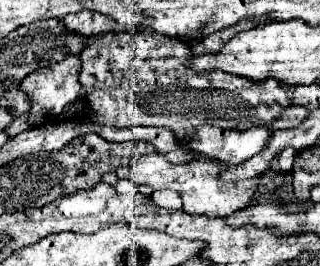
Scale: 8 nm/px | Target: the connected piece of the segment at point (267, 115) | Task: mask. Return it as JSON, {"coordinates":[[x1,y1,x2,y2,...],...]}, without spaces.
{"coordinates":[[108,32,100,38,96,38,94,42,90,42,80,58,82,58,82,72,80,72,80,82,84,86,84,90,88,92,88,100,90,100,90,108,92,108,92,114,88,114,90,122,94,124,102,124,102,126,114,126,114,128,134,128,134,126,164,126,164,128,196,128,200,124,210,124,210,126,218,126,218,128,226,128,226,130,246,130,246,128,252,128,252,126,270,126,272,120,276,120,288,106,290,106,290,98,288,98,288,92,282,88,282,84,278,84,278,80,266,80,266,84,254,84,252,80,242,80,242,76,230,76,226,72,202,72,202,76,198,76,196,72,190,72,190,68,186,68,186,60,190,60,190,50,182,50,180,42,174,40,174,38,168,38,168,44,166,44,166,50,160,50,160,46,164,48,162,42,158,44,152,44,152,40,142,40,144,34,140,32]]}

